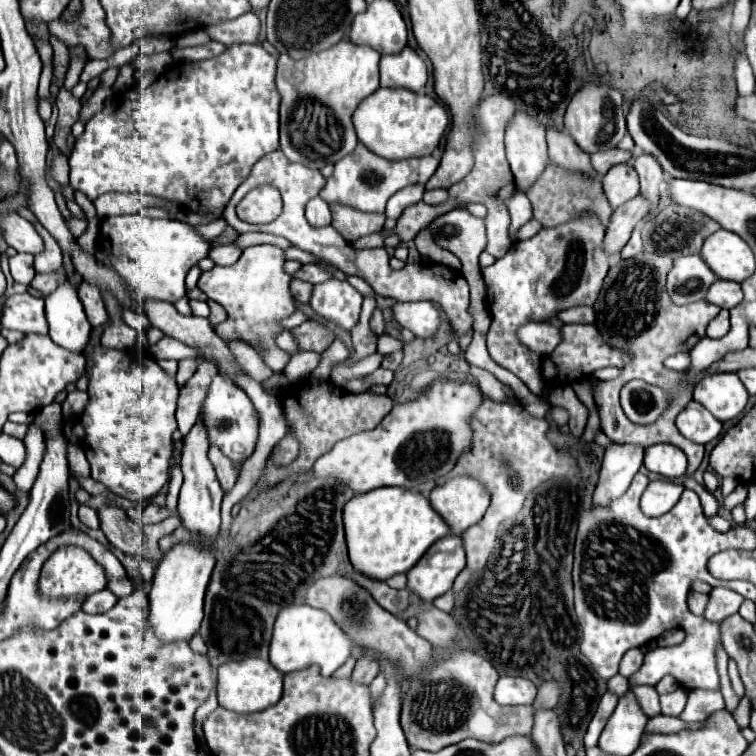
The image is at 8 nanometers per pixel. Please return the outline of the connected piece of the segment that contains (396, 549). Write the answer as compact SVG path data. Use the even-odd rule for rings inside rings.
M380 487L364 495L354 495L342 511L348 557L352 567L378 581L406 573L438 539L450 533L444 519L432 509L430 501L418 491L402 487Z

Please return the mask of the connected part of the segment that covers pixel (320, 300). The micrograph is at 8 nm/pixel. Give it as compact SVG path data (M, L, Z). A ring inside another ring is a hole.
M330 279L330 281L314 285L310 307L318 315L350 331L358 323L362 295L348 281Z

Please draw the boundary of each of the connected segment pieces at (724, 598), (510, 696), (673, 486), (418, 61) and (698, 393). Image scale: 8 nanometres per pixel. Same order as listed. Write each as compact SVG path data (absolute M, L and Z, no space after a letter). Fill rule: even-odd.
M716 587L716 589L712 589L712 593L710 593L710 603L708 603L708 607L706 607L704 617L706 617L708 621L720 623L720 621L723 621L724 617L728 617L730 613L736 613L736 611L740 609L742 601L744 601L744 597L742 597L740 593L736 593L736 591L732 591L732 589Z
M500 677L494 697L500 705L532 705L536 699L536 685L524 677Z
M658 479L658 481L650 481L648 489L642 495L642 511L650 517L660 517L664 513L668 513L680 499L684 491L684 485L674 483L674 481L666 481L666 479Z
M406 47L396 55L384 55L380 59L380 87L402 87L418 93L426 85L426 79L426 63L412 47Z
M716 373L694 387L692 399L708 407L718 421L728 421L744 411L748 391L736 373Z

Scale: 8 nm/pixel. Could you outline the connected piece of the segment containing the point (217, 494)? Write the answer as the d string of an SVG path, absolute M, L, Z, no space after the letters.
M198 419L194 427L190 429L190 433L184 437L184 449L182 449L182 461L180 461L184 483L178 497L178 515L186 529L200 535L202 541L212 541L220 529L220 503L222 503L224 493L216 479L214 467L208 459L210 441L208 441L208 431L204 427L206 425Z

